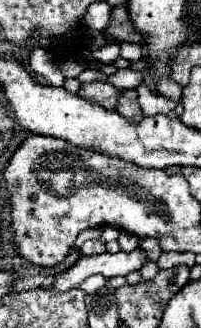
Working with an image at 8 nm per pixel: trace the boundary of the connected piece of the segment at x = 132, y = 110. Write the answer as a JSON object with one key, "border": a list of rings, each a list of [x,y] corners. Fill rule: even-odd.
{"border":[[[130,89],[130,91],[128,91],[128,97],[120,97],[120,99],[118,99],[116,111],[118,111],[122,117],[142,117],[136,97],[138,97],[136,89]],[[132,91],[134,91],[134,93],[132,93]],[[130,93],[132,93],[132,95],[130,95]]]}

